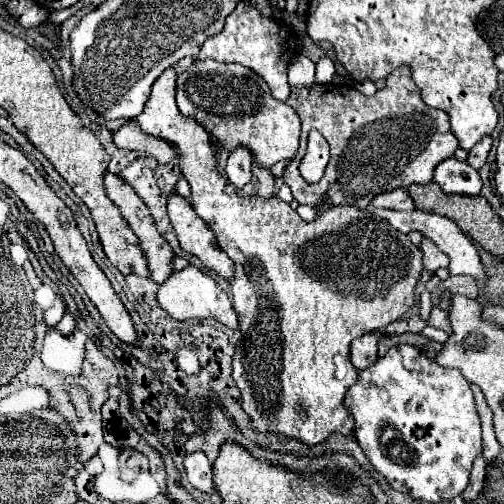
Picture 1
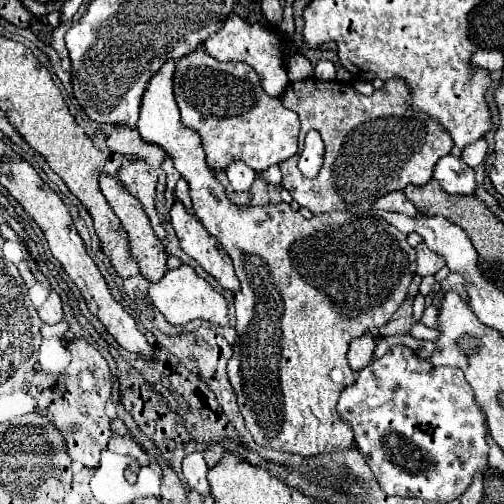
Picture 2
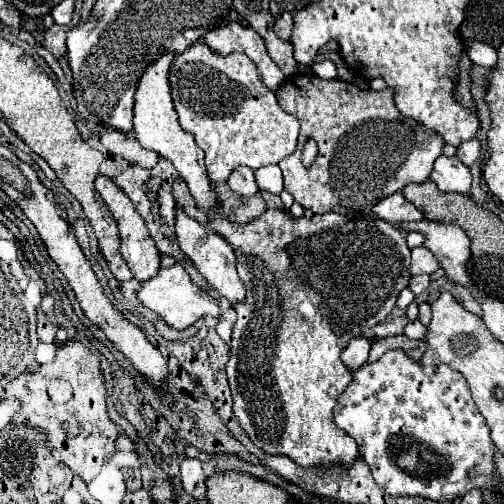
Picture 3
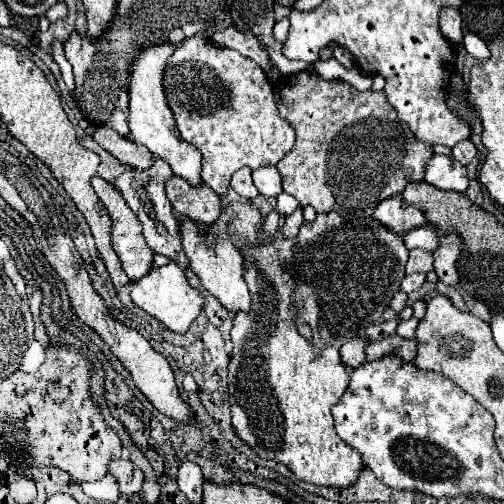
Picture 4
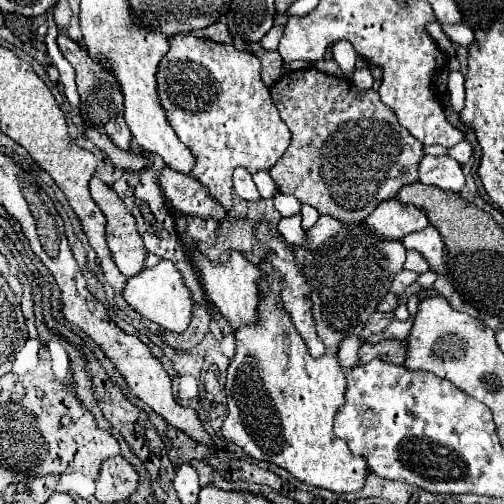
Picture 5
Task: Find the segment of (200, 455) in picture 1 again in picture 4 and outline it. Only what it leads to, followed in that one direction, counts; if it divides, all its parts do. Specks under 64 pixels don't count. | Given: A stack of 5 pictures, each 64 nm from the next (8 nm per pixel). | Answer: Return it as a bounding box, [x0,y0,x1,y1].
[178,460,204,502]

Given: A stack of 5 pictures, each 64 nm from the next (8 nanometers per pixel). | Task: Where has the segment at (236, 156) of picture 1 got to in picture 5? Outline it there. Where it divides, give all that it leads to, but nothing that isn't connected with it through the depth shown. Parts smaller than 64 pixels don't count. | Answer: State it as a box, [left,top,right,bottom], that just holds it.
[234,168,260,200]

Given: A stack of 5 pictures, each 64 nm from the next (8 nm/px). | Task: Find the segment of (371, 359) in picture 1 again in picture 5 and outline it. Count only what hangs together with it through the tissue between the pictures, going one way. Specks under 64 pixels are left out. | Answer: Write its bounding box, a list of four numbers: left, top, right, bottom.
[336,336,362,368]

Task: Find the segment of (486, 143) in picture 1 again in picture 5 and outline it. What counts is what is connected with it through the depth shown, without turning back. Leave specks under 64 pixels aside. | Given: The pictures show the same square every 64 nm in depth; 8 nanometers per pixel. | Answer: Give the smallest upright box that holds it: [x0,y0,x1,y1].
[448,140,472,164]

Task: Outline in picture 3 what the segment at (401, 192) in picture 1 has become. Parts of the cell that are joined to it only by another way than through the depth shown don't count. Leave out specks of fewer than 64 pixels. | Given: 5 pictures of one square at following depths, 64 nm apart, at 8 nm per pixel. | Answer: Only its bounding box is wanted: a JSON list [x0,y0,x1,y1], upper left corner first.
[374,194,422,226]

